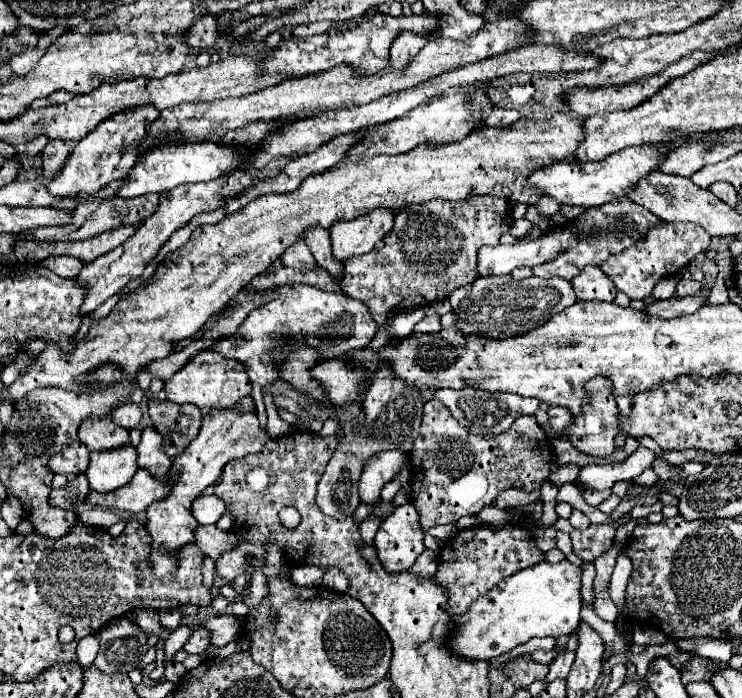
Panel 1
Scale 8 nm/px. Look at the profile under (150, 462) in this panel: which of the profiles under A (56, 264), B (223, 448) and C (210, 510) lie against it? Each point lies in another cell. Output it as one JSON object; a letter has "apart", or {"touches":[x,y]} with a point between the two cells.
{"A":"apart","B":{"touches":[169,468]},"C":"apart"}

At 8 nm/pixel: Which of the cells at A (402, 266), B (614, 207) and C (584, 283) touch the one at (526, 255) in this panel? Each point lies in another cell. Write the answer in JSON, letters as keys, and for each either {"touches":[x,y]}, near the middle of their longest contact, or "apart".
{"A":{"touches":[476,255]},"B":{"touches":[563,250]},"C":"apart"}

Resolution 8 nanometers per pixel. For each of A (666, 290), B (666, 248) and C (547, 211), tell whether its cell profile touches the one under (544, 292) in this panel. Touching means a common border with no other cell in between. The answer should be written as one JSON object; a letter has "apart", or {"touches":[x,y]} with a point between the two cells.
{"A":"apart","B":"apart","C":"apart"}

